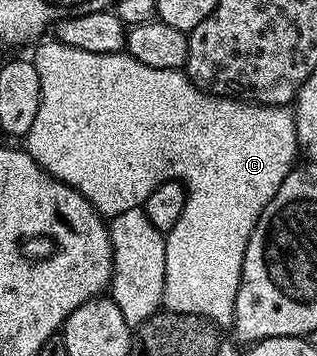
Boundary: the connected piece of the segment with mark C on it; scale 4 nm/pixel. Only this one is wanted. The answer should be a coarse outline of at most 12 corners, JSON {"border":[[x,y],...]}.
{"border":[[34,46],[25,148],[85,195],[182,181],[168,313],[235,319],[294,108]]}

